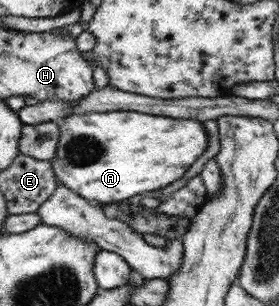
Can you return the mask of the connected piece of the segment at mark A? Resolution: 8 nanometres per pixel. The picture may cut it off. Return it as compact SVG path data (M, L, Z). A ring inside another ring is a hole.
M134 111L90 112L66 115L58 122L58 143L50 160L55 180L66 185L80 197L90 201L112 203L130 198L141 192L156 191L178 180L184 170L205 152L208 132L202 121L149 115Z

